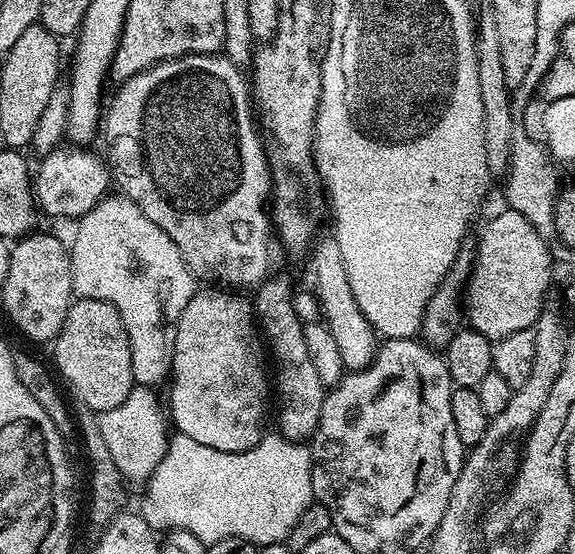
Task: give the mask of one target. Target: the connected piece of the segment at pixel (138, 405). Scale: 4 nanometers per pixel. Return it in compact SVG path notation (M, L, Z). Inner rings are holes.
M110 193L101 199L80 219L76 220L77 232L73 235L73 247L69 251L69 264L73 270L73 295L78 299L98 299L115 305L119 317L123 321L123 329L131 345L131 373L135 385L131 393L127 393L124 401L115 405L115 409L107 409L97 415L99 433L103 433L103 442L111 452L112 459L119 473L126 480L148 480L151 473L163 461L163 453L169 447L171 438L167 426L167 411L157 400L157 395L149 387L157 387L170 378L175 355L175 333L177 318L187 309L187 301L191 301L195 290L193 275L187 269L175 241L151 221L131 200L120 193Z

